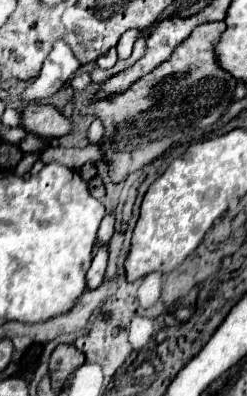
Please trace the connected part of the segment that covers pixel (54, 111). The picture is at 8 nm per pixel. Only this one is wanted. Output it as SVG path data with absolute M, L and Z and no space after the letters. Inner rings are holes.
M30 103L22 111L22 127L38 137L62 137L72 131L72 119L58 107Z

